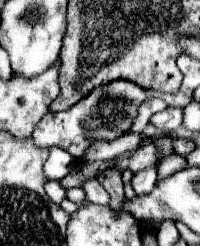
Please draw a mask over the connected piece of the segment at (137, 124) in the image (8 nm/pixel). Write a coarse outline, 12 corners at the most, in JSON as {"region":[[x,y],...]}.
{"region":[[147,98],[139,106],[129,132],[141,132],[155,112],[167,108],[161,98]]}

